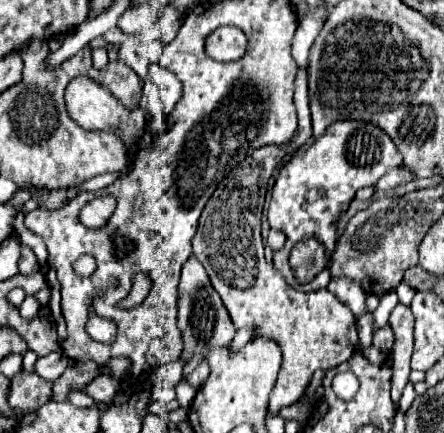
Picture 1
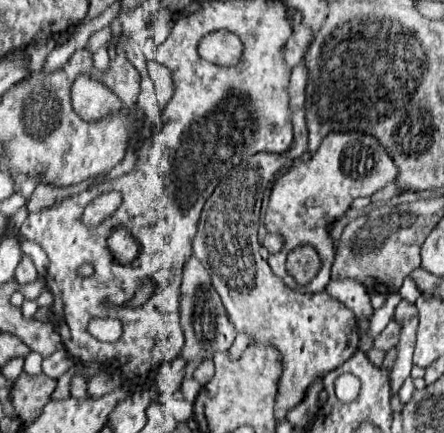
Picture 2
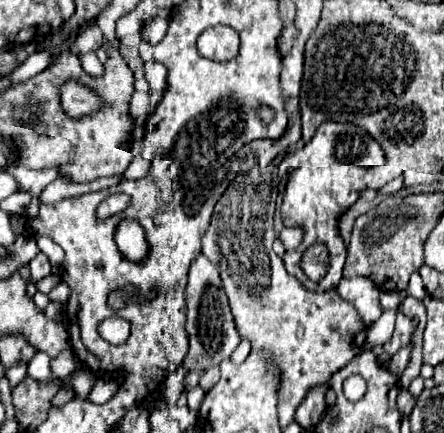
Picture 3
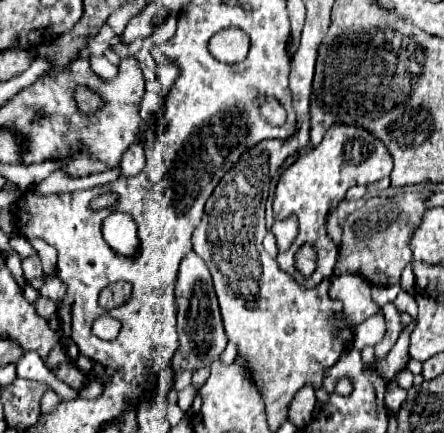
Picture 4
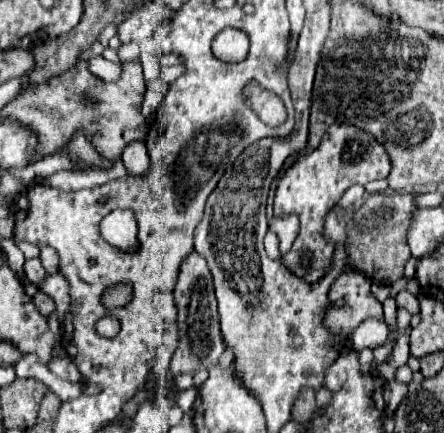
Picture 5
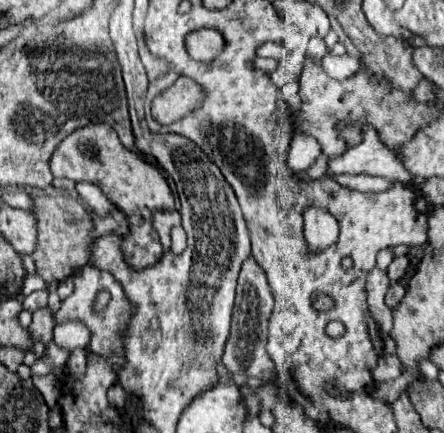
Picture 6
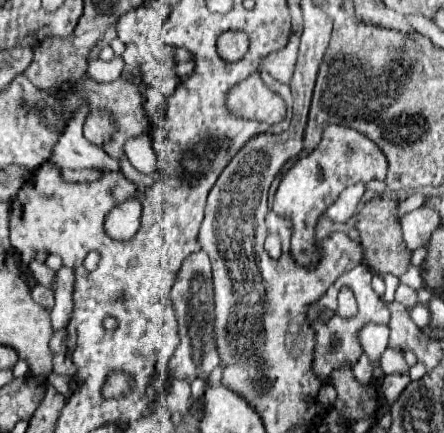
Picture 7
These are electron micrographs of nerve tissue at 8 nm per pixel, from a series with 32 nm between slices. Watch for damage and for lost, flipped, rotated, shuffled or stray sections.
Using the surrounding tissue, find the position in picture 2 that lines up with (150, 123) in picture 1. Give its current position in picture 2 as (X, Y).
(148, 118)

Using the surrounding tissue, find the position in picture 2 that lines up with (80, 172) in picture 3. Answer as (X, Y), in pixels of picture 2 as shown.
(72, 170)

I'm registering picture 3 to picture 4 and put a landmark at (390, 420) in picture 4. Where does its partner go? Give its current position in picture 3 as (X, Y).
(400, 422)

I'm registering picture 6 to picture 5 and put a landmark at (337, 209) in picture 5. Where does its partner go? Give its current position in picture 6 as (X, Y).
(107, 206)

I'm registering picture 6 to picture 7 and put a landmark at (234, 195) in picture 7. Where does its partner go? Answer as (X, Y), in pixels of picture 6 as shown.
(210, 191)

